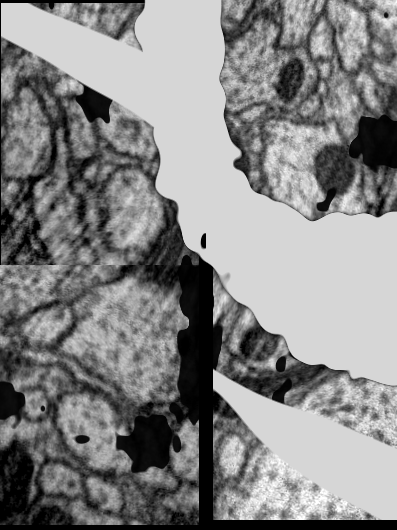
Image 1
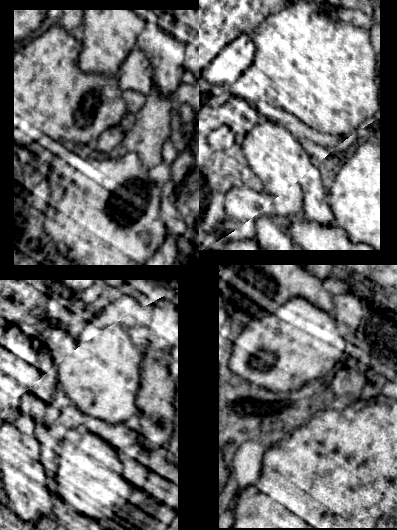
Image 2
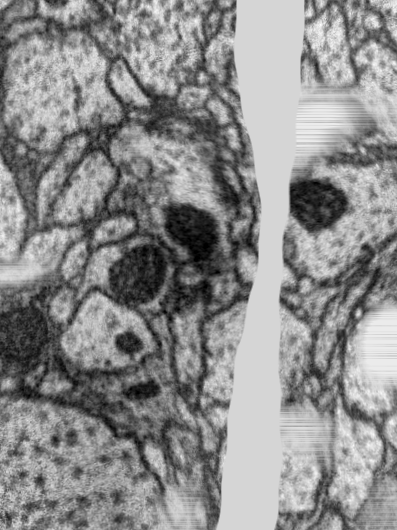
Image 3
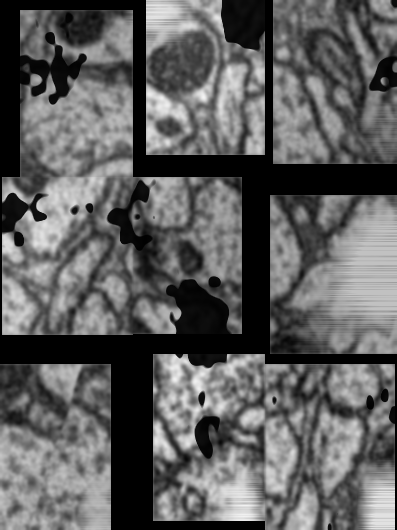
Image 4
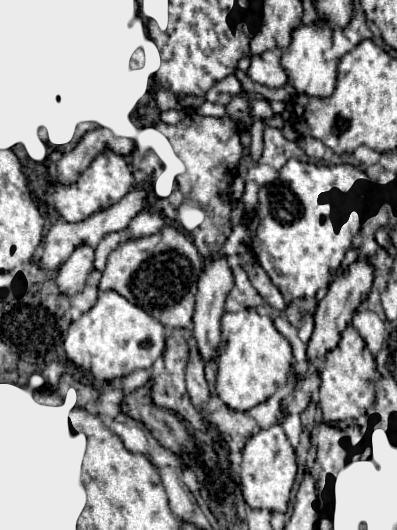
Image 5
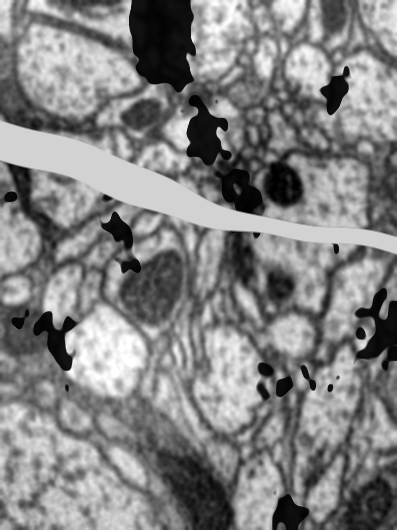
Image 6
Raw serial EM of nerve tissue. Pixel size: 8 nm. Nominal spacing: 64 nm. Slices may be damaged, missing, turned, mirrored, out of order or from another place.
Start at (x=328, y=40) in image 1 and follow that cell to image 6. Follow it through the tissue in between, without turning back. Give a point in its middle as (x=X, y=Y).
(x=265, y=62)

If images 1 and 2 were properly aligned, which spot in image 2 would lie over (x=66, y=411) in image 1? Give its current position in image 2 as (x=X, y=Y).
(x=250, y=143)

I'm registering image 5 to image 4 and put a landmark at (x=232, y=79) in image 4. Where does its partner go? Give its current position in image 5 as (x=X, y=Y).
(x=211, y=297)

